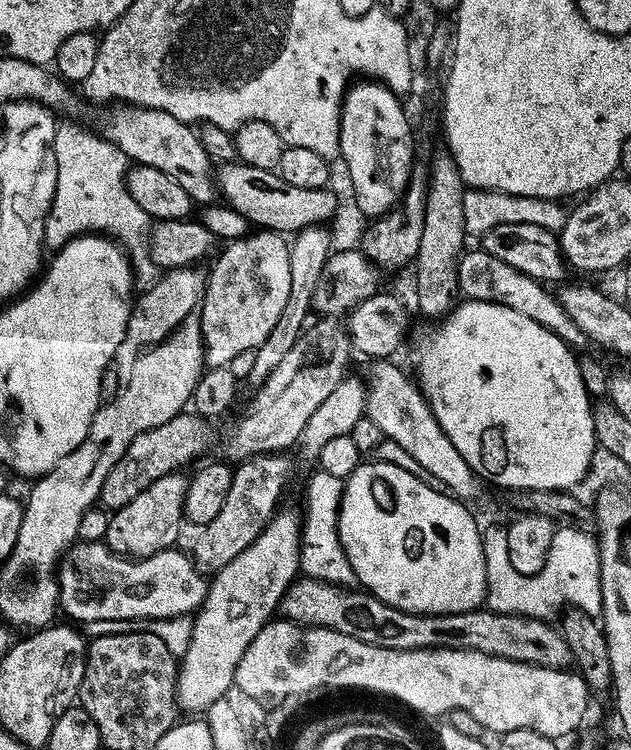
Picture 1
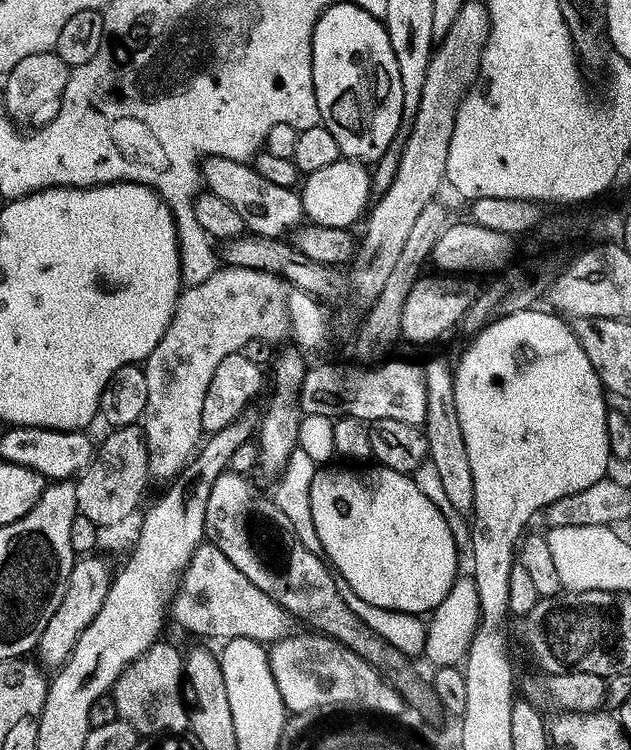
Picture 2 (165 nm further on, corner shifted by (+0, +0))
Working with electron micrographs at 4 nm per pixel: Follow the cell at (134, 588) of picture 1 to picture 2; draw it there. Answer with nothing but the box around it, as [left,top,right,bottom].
[170,542,294,646]

